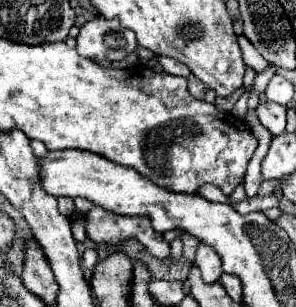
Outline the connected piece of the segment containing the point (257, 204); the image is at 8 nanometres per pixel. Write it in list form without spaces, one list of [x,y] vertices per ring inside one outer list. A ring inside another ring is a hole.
[[[275,193],[267,195],[267,197],[253,197],[253,199],[243,199],[239,205],[233,205],[239,213],[247,215],[247,213],[255,213],[255,211],[267,211],[273,207],[279,207],[279,197]]]

